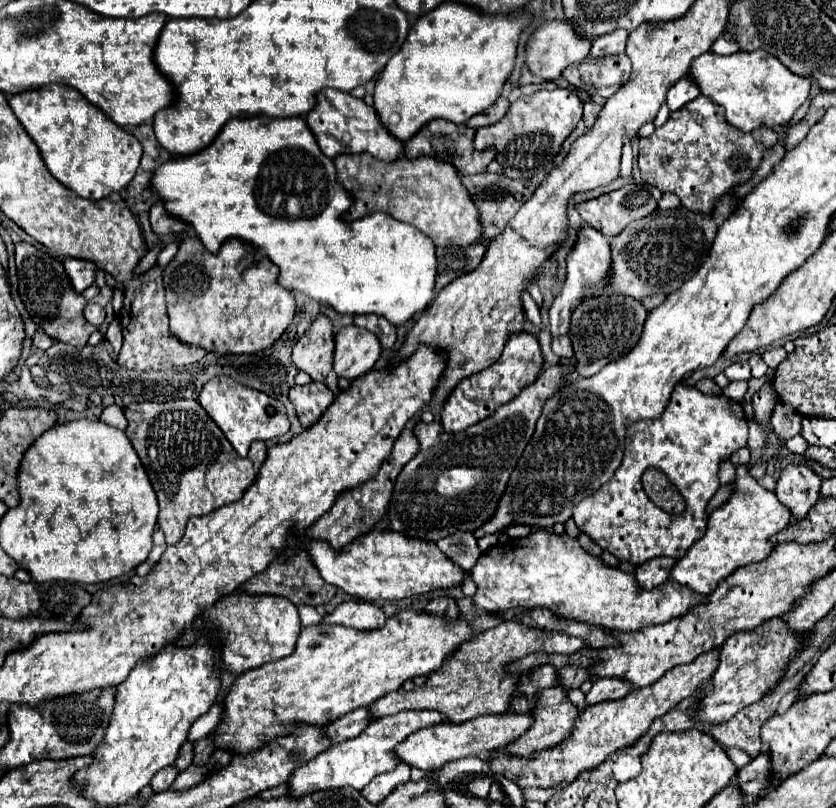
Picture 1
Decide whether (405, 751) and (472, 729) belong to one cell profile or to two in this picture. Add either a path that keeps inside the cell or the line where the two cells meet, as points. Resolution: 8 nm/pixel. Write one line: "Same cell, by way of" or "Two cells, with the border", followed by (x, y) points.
Same cell, by way of (441, 746)

